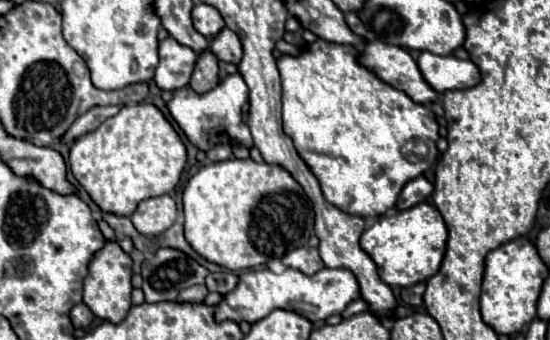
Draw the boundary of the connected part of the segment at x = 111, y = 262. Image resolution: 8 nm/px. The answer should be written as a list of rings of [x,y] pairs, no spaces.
[[[107,243],[89,265],[89,275],[83,281],[83,303],[93,311],[95,317],[121,323],[131,309],[131,257],[121,251],[117,243]]]

